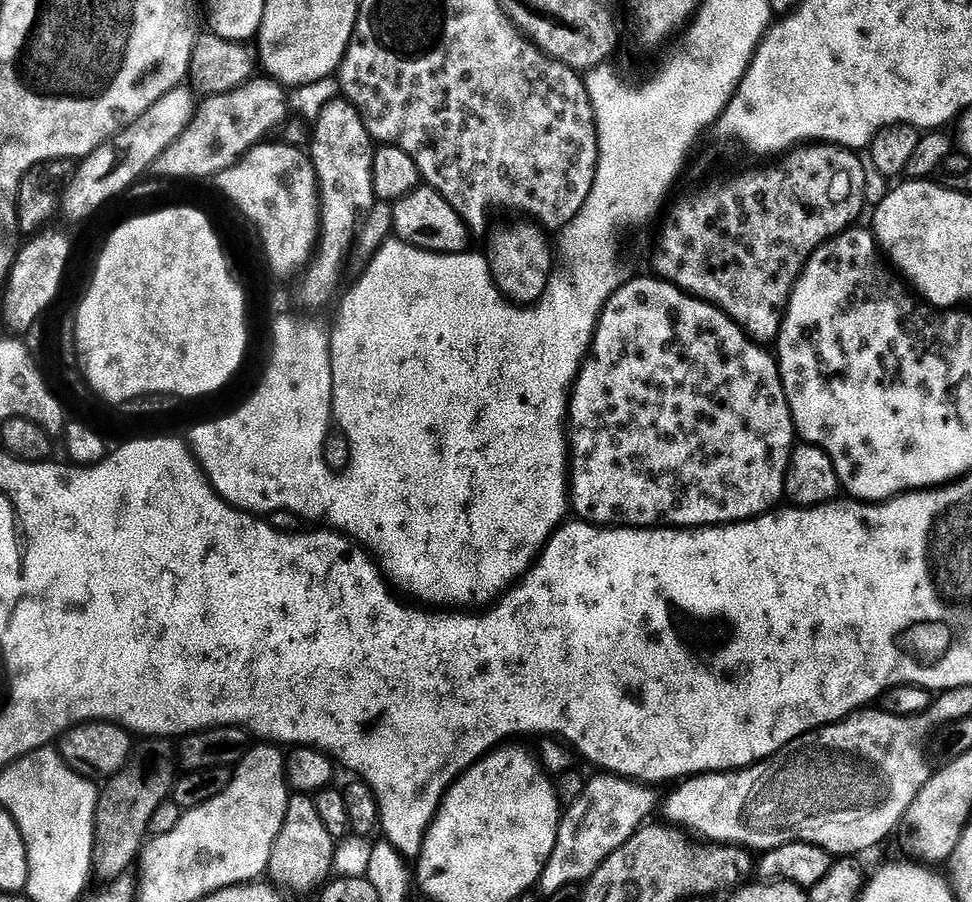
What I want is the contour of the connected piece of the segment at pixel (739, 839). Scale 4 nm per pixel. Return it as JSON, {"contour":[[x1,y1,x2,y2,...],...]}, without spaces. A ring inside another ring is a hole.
{"contour":[[936,706,930,712,920,714,914,718,902,716,898,724,894,724,893,713,886,712,884,715,878,716,876,708,867,708,851,714,839,724,828,725,824,729,821,729,815,735,817,737,814,740,809,739,802,743,791,745,781,753,773,756,772,759,761,760,760,763,754,764,750,768,742,768,739,772,718,772,707,776,693,776,683,781,677,787,680,789,665,804,663,801,662,812,664,808,665,814,668,815,668,819,666,819,667,823,672,826,679,826,678,824,681,824,682,827,689,828,690,831,697,832,698,835,705,836,706,839,713,840,716,844,729,844,732,848,745,848,748,852,760,852,760,854,767,854,791,844,806,844,806,850,808,850,808,844,810,844,812,847,831,851,837,857,839,857,838,855,850,856,870,849,878,841,890,835,896,824,899,825,903,821,905,814,914,802,914,798,917,797,918,790,922,788,929,777,930,767,928,768,926,764,926,756,922,744,930,732,930,727,940,726,944,722,950,721,954,712,950,708,945,710,942,706],[856,759,870,764,875,772,881,776,866,775,864,767,854,764,854,760]]}

